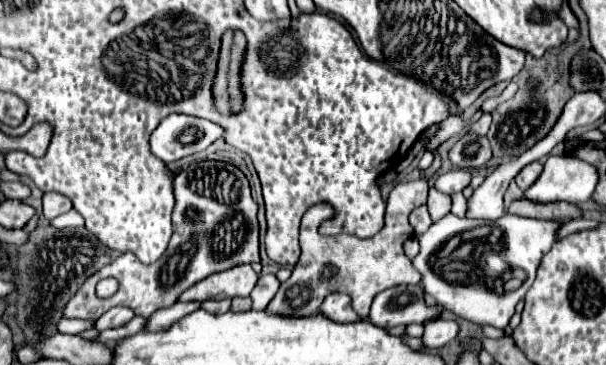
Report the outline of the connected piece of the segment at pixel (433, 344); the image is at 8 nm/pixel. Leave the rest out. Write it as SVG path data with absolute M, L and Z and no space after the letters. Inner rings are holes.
M439 319L439 321L427 323L423 337L421 337L423 347L425 349L439 349L439 347L447 345L451 339L455 339L457 331L459 331L459 325L455 321Z

